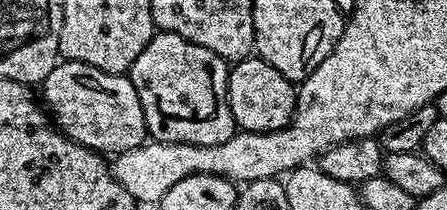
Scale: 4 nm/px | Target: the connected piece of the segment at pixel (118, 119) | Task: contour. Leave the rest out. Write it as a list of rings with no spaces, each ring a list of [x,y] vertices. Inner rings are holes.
[[[59,61],[40,84],[40,91],[41,102],[48,108],[58,130],[73,143],[91,147],[99,153],[121,153],[147,142],[144,109],[129,74],[113,75],[87,63]]]

